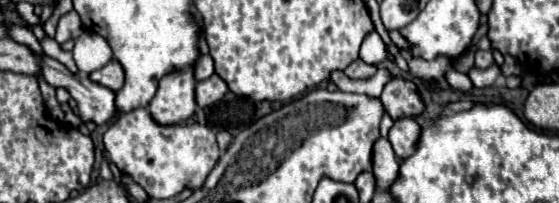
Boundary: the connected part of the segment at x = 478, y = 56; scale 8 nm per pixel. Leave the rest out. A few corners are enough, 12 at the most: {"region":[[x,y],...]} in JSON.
{"region":[[478,49],[474,65],[486,69],[494,63],[490,51]]}

